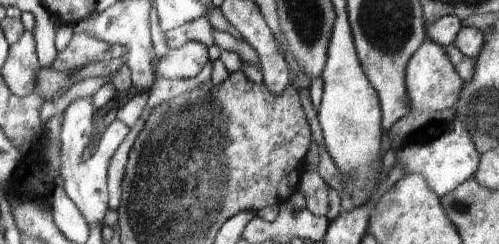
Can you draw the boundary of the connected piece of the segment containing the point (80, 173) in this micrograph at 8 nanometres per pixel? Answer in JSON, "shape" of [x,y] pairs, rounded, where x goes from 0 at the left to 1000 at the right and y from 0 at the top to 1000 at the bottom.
{"shape":[[[184,398],[154,410],[128,455],[120,717],[128,734],[128,762],[136,803],[166,861],[178,922],[196,914],[206,934],[204,906],[212,898],[220,832],[220,775],[216,775],[220,676],[224,676],[228,635],[236,627],[236,598],[244,602],[244,586],[257,570],[257,553],[263,553],[263,545],[253,500],[240,496],[240,488],[220,488],[218,525],[202,574],[198,611],[184,652],[172,656],[172,611],[180,602],[184,553],[188,553],[188,471],[192,471],[192,455]]]}

